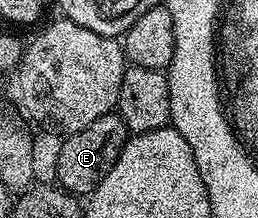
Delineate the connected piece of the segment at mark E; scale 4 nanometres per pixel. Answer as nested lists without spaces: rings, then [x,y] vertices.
[[[109,113],[90,121],[86,129],[71,132],[68,139],[56,151],[56,179],[69,195],[87,197],[92,190],[108,177],[113,165],[118,161],[122,149],[127,145],[130,132],[124,118],[118,113]]]

